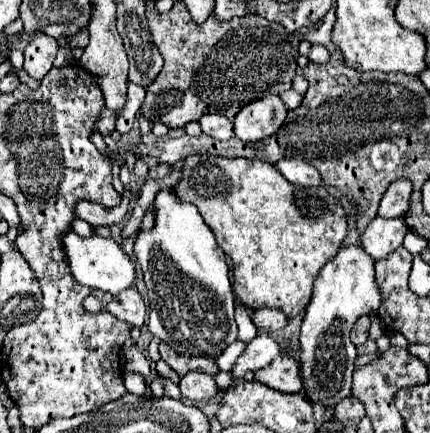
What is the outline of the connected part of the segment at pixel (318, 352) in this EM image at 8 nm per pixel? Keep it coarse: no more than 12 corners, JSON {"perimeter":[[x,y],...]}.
{"perimeter":[[362,244],[320,270],[302,322],[310,402],[350,396],[350,332],[380,286]]}

